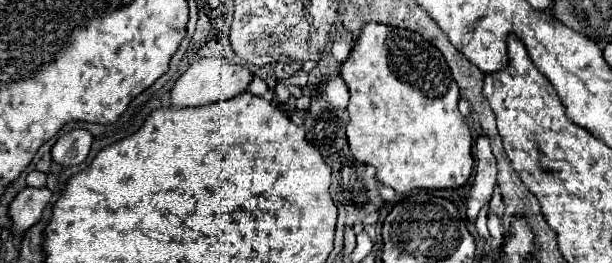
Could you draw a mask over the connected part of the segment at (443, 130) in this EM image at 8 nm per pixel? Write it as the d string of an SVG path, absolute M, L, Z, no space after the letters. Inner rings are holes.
M368 23L364 27L360 39L356 41L350 57L346 59L346 63L342 63L342 79L346 81L346 85L350 89L350 103L348 103L350 121L346 125L346 137L348 137L348 143L350 143L350 151L352 151L354 159L358 159L360 163L376 167L376 179L382 185L390 185L396 193L402 193L402 195L410 193L412 189L458 189L458 187L466 185L466 181L472 175L472 167L474 167L472 135L470 135L468 123L464 121L464 117L458 111L458 85L452 79L452 75L450 75L450 69L446 65L444 55L432 43L428 43L422 35L406 31L406 29L378 25L378 23Z

